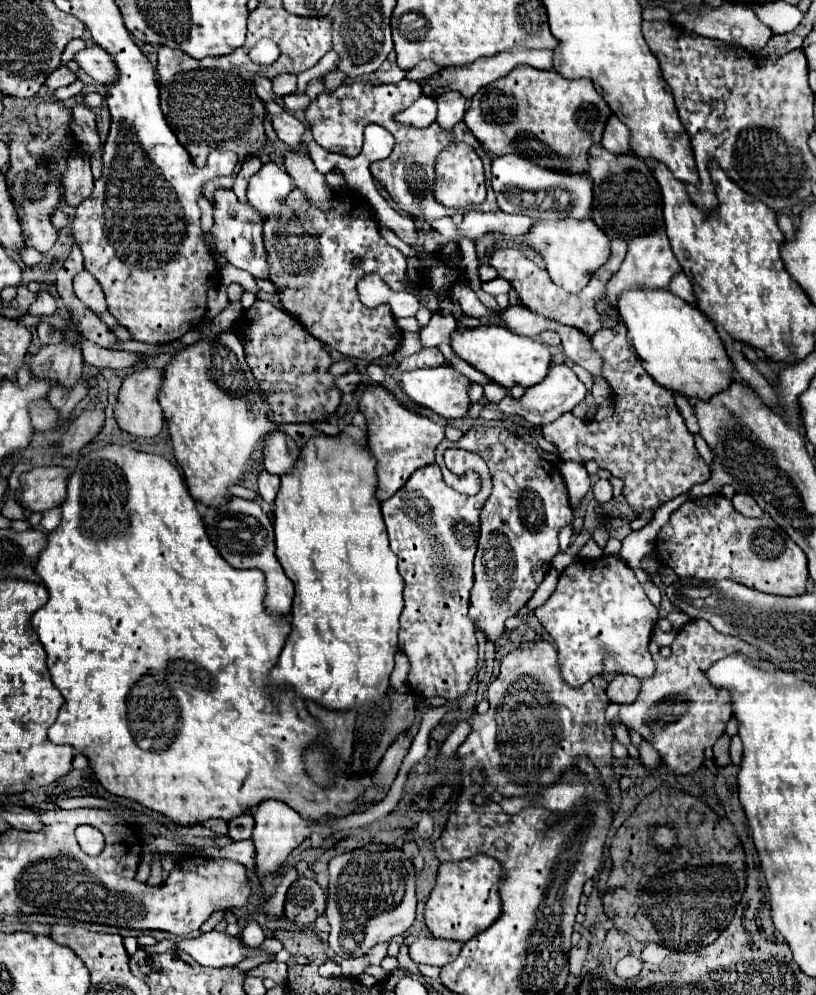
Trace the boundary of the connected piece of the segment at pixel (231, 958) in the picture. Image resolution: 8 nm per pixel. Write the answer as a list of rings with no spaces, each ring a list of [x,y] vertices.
[[[206,932],[198,938],[184,938],[178,944],[172,944],[168,940],[156,942],[150,950],[154,952],[166,952],[172,948],[180,948],[188,952],[198,964],[210,966],[210,968],[224,968],[224,966],[236,966],[246,958],[246,948],[242,938],[230,936],[226,932]]]

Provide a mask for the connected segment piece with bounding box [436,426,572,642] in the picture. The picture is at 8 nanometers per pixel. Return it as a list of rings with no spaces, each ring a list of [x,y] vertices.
[[[478,426],[466,432],[458,442],[442,440],[436,448],[436,464],[442,468],[444,480],[446,468],[442,454],[450,446],[480,454],[488,462],[494,480],[492,496],[480,514],[482,528],[474,558],[474,588],[470,594],[468,616],[490,642],[496,642],[506,634],[506,618],[518,614],[532,598],[534,590],[544,580],[552,558],[560,552],[558,532],[572,522],[572,508],[558,470],[542,460],[534,446],[522,442],[506,428]]]

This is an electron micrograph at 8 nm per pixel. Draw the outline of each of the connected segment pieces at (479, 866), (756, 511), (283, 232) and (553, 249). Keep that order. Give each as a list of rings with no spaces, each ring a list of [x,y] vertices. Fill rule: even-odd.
[[[474,856],[462,862],[444,862],[438,868],[436,886],[426,902],[424,918],[426,926],[436,938],[468,942],[482,930],[486,930],[500,916],[498,884],[502,878],[502,866],[490,856]]]
[[[736,492],[736,494],[732,496],[732,504],[734,504],[734,508],[736,508],[742,516],[758,518],[758,516],[764,514],[762,508],[756,504],[756,500],[754,500],[750,494],[740,494],[740,492]]]
[[[294,188],[284,204],[280,206],[278,214],[268,216],[264,220],[264,246],[268,252],[268,268],[270,268],[270,282],[276,286],[280,302],[286,312],[290,312],[314,338],[322,340],[324,344],[332,346],[344,356],[374,362],[386,354],[396,352],[402,342],[402,330],[396,326],[396,320],[390,312],[390,306],[382,304],[374,310],[366,308],[356,292],[356,282],[366,274],[380,274],[386,282],[392,282],[392,290],[405,291],[408,278],[406,278],[406,258],[400,250],[390,246],[380,236],[380,226],[372,214],[370,204],[358,192],[344,190],[332,194],[330,208],[318,208],[310,202],[310,198]],[[358,258],[360,264],[352,266],[350,260]]]
[[[542,220],[534,228],[530,228],[524,238],[534,252],[542,254],[552,282],[572,294],[578,294],[590,282],[592,272],[596,272],[610,258],[610,238],[592,220]]]

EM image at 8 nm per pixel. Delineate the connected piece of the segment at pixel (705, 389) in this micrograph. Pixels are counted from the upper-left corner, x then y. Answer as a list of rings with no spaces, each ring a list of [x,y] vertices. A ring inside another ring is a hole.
[[[632,290],[620,296],[618,310],[644,370],[662,388],[692,400],[710,400],[734,382],[734,366],[724,344],[714,324],[696,306],[672,296],[668,290]]]

